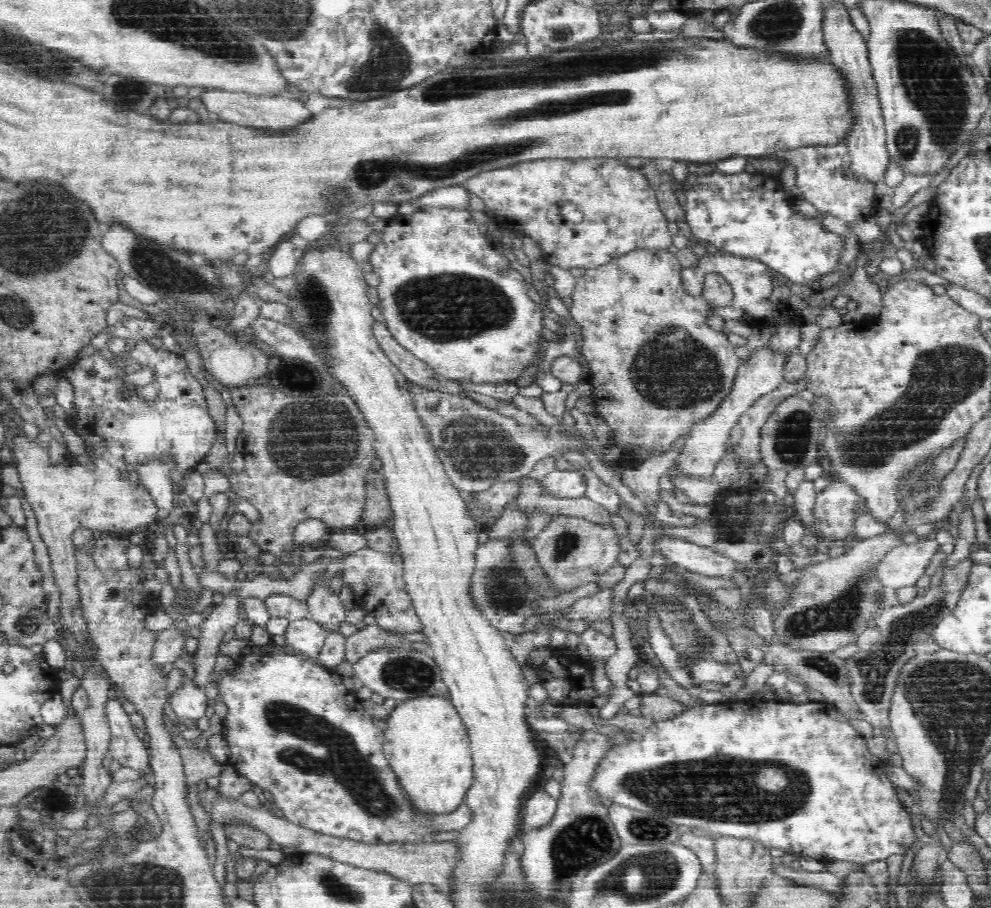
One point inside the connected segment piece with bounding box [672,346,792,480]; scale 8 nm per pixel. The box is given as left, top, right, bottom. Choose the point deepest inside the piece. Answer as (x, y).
(763, 372)

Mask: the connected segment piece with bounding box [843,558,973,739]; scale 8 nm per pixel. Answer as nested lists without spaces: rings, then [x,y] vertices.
[[[968,558],[952,568],[947,565],[938,586],[930,586],[924,594],[916,595],[912,602],[882,608],[874,618],[874,624],[878,626],[877,643],[867,652],[858,652],[843,659],[850,679],[851,695],[865,720],[874,730],[881,730],[886,739],[894,736],[889,722],[889,708],[901,668],[916,656],[912,647],[918,646],[918,642],[930,639],[938,622],[958,606],[959,595],[968,586],[966,578],[972,570],[972,563],[972,559]]]

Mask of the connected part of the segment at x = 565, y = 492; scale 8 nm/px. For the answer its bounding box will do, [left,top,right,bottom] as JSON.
[540,469,586,498]

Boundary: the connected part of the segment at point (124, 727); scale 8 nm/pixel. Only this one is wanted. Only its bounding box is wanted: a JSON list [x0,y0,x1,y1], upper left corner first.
[105,696,150,773]

